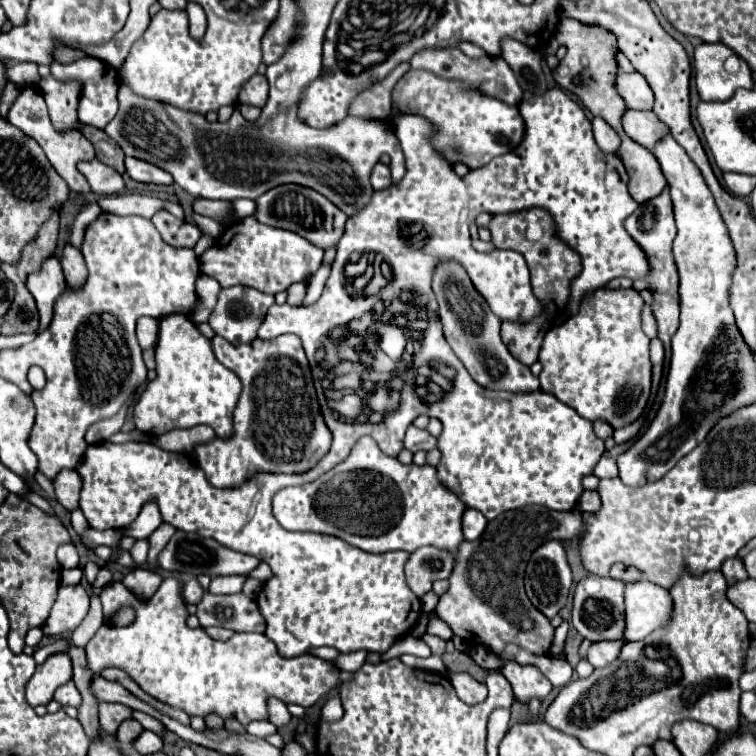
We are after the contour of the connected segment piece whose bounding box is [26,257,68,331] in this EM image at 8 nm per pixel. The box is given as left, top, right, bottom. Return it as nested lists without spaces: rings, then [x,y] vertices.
[[[52,257],[52,259],[44,261],[44,267],[36,275],[28,275],[26,287],[34,295],[36,305],[38,305],[38,313],[40,313],[38,331],[44,331],[44,329],[48,329],[50,319],[54,315],[56,299],[68,289],[58,259]]]

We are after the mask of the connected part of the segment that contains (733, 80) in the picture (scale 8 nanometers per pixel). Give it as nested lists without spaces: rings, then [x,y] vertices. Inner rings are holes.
[[[702,43],[694,51],[694,79],[702,101],[728,101],[736,89],[754,89],[754,77],[746,63],[736,75],[724,69],[724,59],[732,51],[724,45]]]

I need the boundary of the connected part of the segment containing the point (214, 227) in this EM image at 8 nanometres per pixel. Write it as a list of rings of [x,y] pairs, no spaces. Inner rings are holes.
[[[194,215],[194,221],[196,225],[202,229],[202,233],[206,235],[212,235],[212,237],[218,237],[220,231],[222,231],[222,225],[218,225],[214,219],[210,217],[202,217],[202,215]]]

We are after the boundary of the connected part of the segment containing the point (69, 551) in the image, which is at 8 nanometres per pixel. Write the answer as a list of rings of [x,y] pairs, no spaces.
[[[74,545],[60,547],[58,563],[62,565],[62,569],[74,569],[74,567],[78,567],[78,561],[80,561],[80,557],[78,557],[78,551]]]

